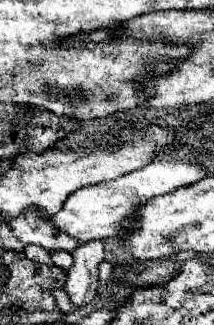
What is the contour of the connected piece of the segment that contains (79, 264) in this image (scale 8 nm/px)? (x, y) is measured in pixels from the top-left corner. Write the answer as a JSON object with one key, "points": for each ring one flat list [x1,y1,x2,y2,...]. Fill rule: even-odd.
{"points":[[89,241,73,251,73,265,67,271,65,291,75,305,75,309,81,309,89,305,99,287,99,269,97,265,105,259,103,243,101,241]]}

